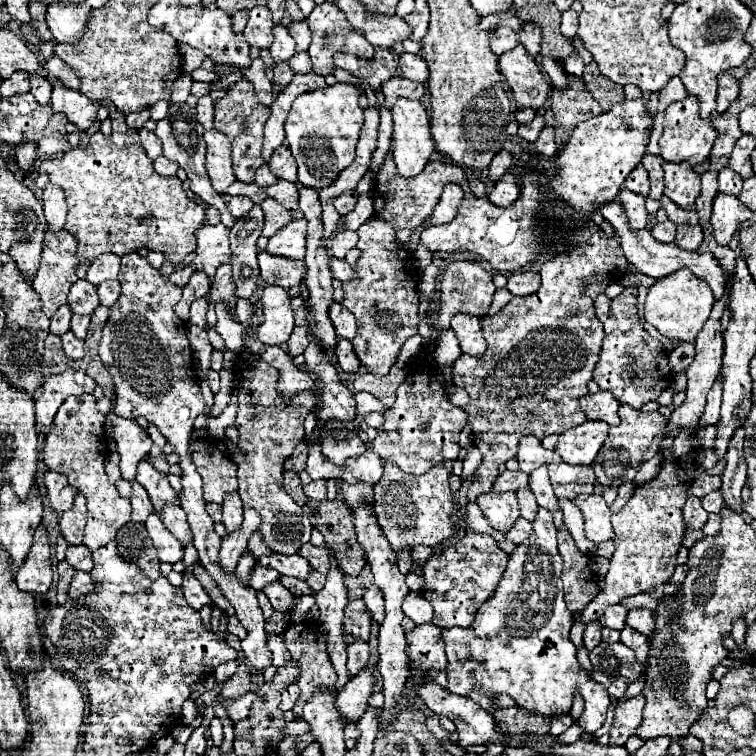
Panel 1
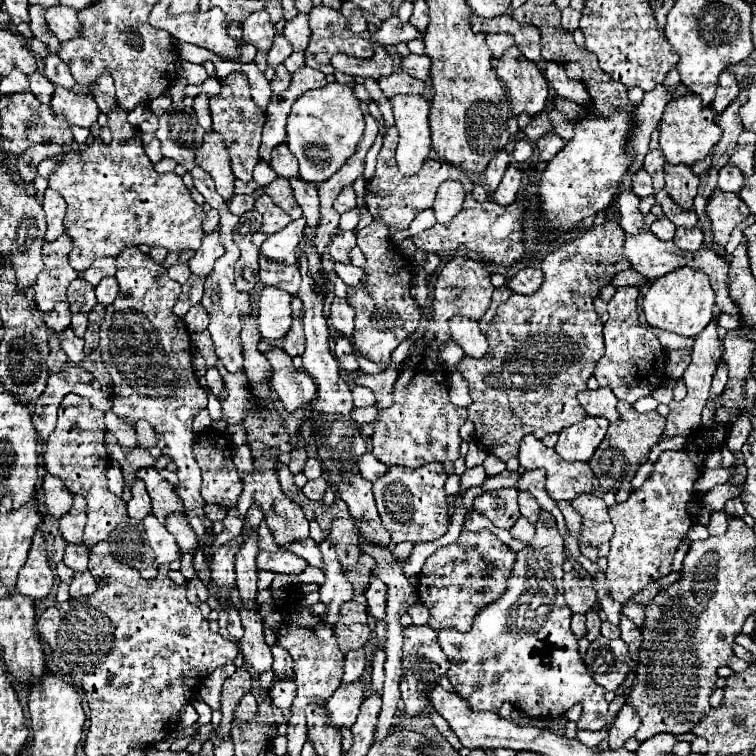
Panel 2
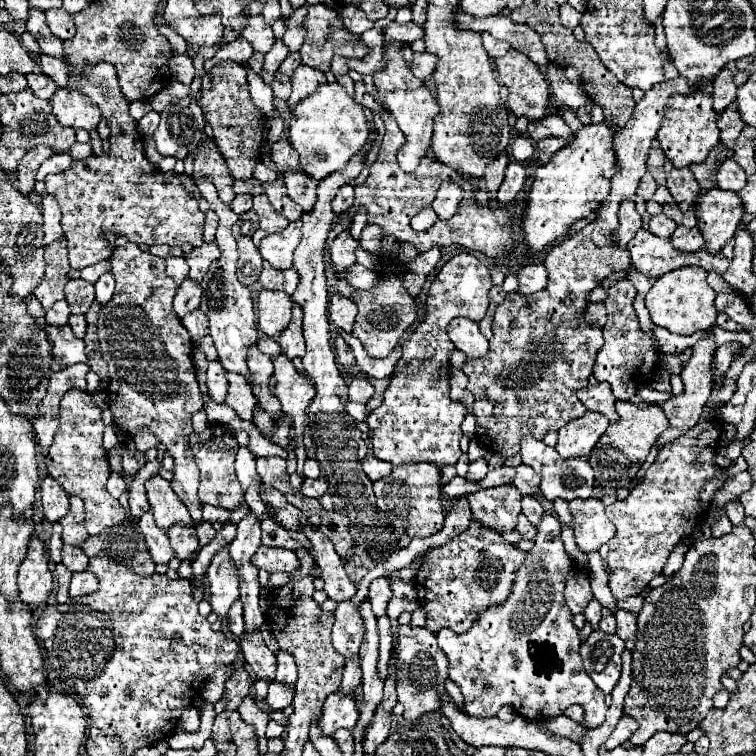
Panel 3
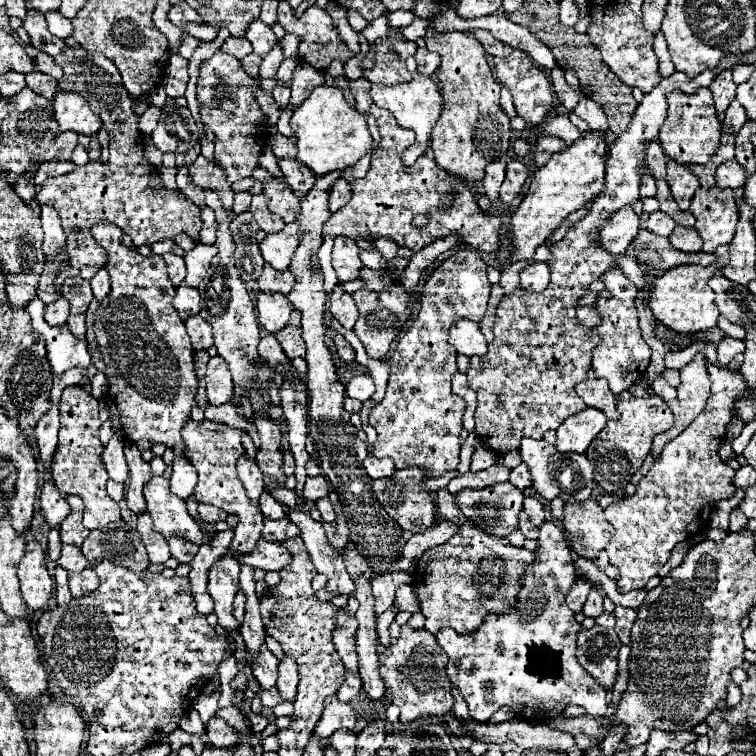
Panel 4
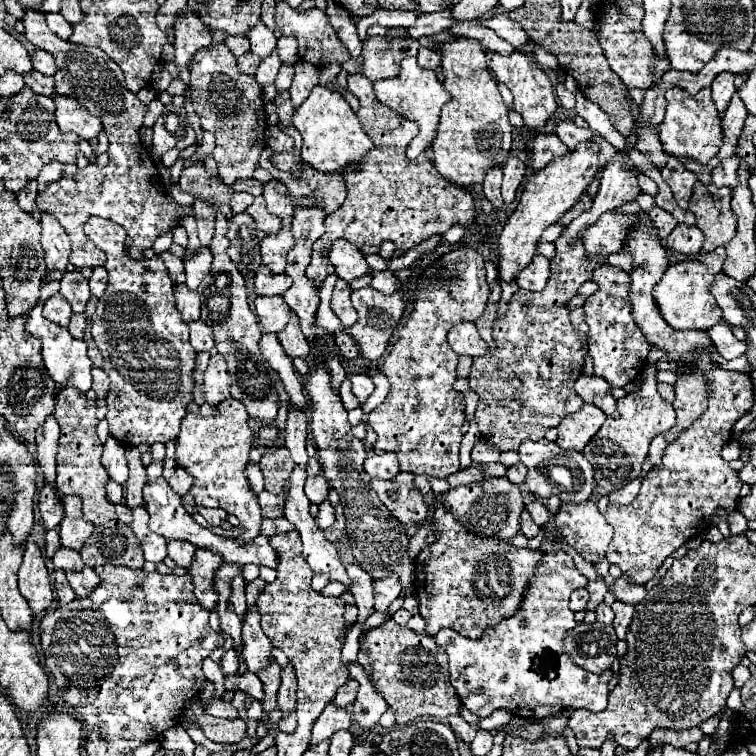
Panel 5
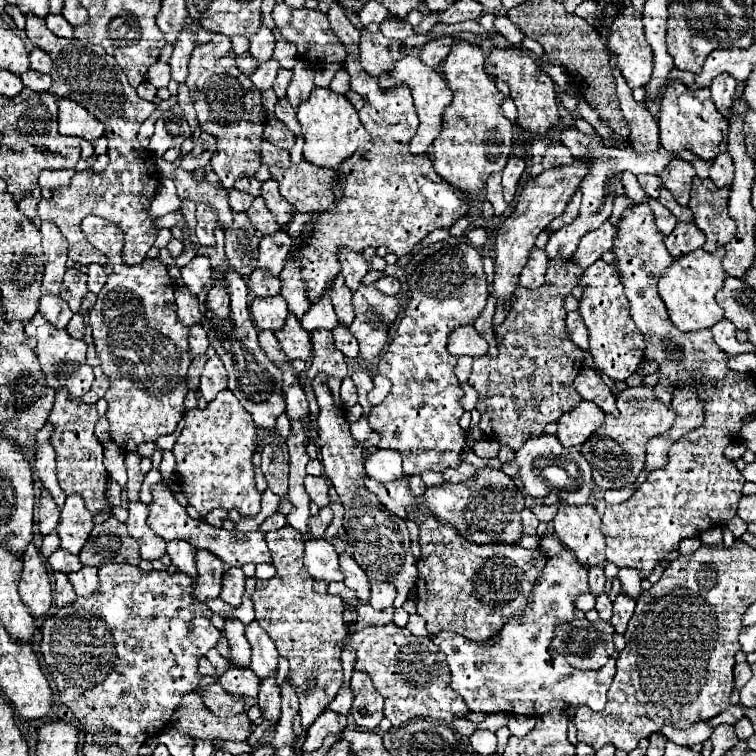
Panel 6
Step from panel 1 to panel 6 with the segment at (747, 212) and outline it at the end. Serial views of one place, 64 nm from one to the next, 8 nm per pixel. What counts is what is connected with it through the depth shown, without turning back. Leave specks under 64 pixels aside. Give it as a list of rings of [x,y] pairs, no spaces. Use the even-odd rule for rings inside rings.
[[[694,178],[692,182],[688,208],[694,214],[694,224],[706,236],[706,252],[714,252],[716,248],[722,248],[724,244],[728,244],[728,240],[734,238],[736,224],[732,224],[728,216],[728,194],[728,186],[716,188],[710,178]]]

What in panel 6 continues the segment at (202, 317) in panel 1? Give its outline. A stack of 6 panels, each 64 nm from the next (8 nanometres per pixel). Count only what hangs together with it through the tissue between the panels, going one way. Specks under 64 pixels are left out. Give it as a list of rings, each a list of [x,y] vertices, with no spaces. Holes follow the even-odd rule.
[[[196,324],[196,326],[190,328],[188,344],[190,344],[190,356],[192,356],[192,360],[198,358],[198,356],[202,356],[206,352],[206,348],[208,348],[208,336],[206,336],[206,332],[204,332],[204,328],[200,324]]]

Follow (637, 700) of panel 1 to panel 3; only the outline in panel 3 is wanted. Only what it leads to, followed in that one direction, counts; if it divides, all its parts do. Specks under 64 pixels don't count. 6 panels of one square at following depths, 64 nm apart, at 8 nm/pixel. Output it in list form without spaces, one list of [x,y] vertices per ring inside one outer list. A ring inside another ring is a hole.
[[[622,716],[620,718],[620,722],[616,724],[616,728],[614,728],[614,732],[610,734],[610,738],[606,740],[606,750],[614,750],[616,746],[620,746],[622,742],[626,742],[630,736],[632,736],[632,732],[638,728],[638,724],[636,724],[636,720],[634,718],[628,718],[628,716]]]

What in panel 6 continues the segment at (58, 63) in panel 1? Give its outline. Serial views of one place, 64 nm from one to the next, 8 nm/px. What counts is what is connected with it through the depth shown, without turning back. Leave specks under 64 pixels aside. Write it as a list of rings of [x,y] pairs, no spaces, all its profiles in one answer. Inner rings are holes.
[[[34,48],[30,52],[30,68],[38,70],[38,72],[44,72],[44,74],[50,74],[52,70],[52,60],[46,52],[42,52],[40,48]]]

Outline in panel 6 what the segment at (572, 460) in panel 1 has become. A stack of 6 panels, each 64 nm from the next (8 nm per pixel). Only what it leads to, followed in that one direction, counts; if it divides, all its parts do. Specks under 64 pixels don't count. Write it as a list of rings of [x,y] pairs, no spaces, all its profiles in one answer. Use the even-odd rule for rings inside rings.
[[[580,402],[572,412],[566,412],[558,420],[558,440],[564,446],[584,444],[590,434],[594,434],[604,422],[604,412],[592,402]]]

